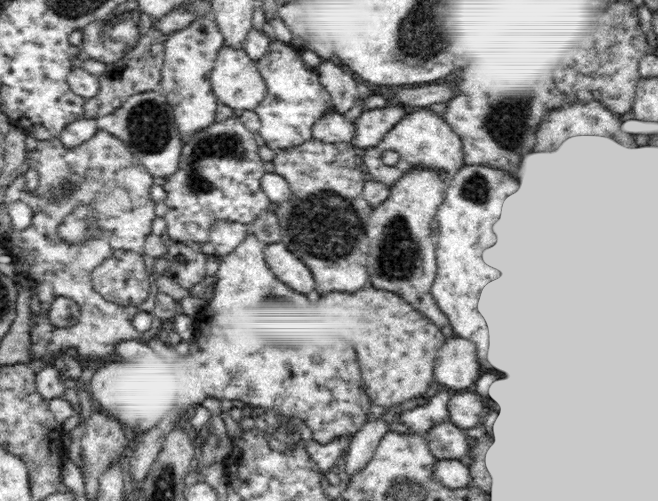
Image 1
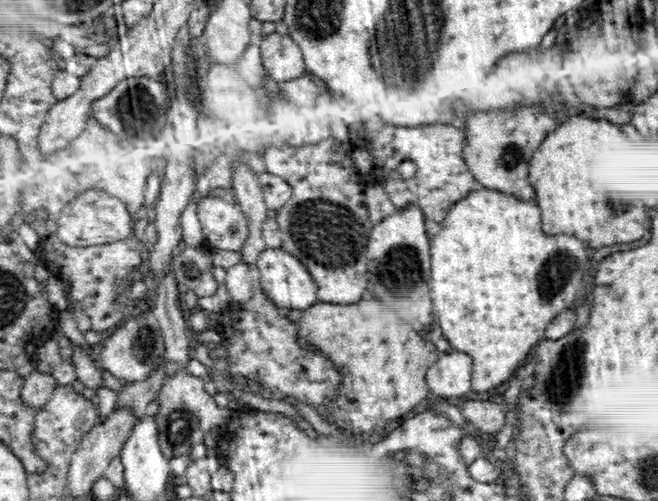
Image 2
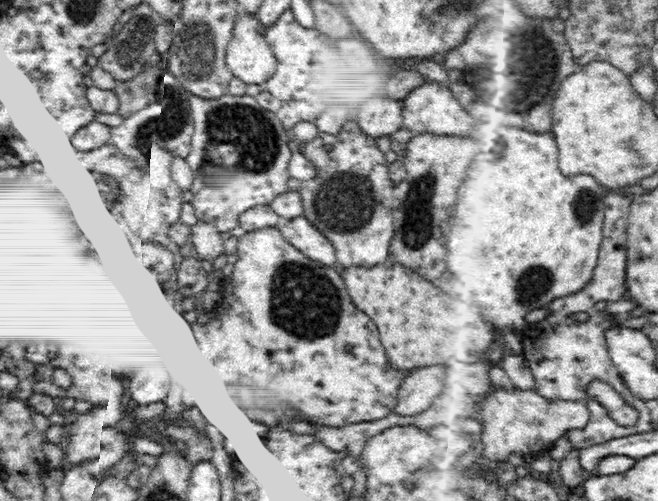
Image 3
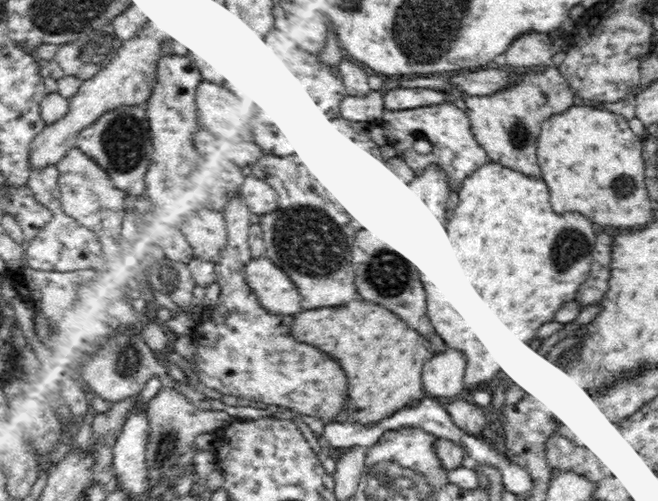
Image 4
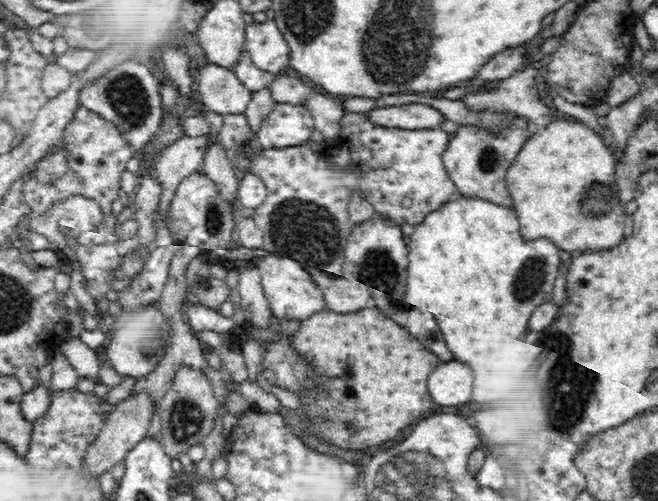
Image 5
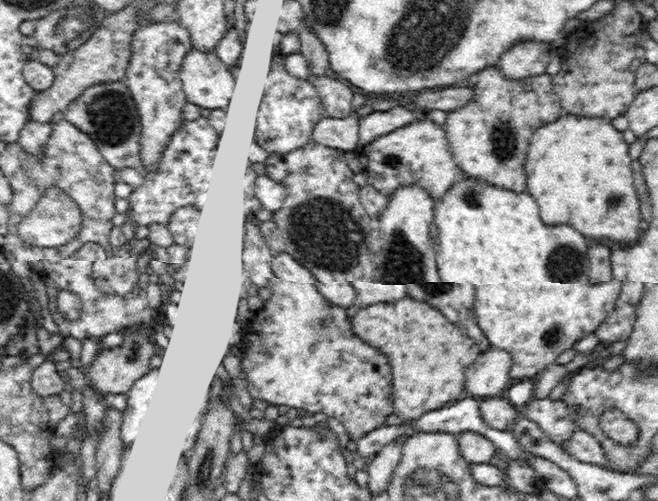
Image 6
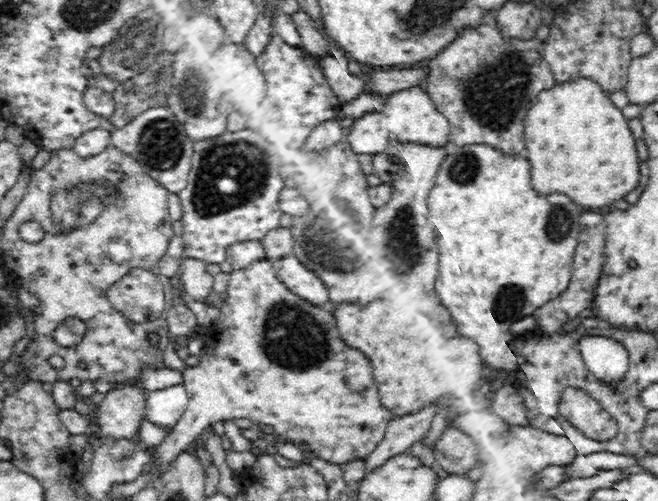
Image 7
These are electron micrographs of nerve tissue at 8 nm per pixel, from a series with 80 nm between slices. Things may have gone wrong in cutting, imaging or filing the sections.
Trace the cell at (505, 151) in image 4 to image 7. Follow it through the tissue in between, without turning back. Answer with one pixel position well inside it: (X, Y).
(484, 83)

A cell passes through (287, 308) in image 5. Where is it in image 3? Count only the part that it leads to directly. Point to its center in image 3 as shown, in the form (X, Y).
(301, 233)

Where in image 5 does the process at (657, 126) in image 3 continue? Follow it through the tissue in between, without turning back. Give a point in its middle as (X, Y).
(550, 181)

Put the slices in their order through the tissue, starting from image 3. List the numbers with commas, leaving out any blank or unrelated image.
3, 7, 1, 6, 4, 2, 5

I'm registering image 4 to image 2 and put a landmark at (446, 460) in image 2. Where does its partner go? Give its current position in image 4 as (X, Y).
(433, 467)

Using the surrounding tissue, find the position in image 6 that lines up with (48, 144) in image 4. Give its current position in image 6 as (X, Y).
(34, 109)

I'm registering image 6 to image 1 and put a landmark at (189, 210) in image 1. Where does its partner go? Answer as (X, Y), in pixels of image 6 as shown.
(156, 205)

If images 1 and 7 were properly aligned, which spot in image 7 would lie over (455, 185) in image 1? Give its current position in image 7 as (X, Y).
(444, 169)

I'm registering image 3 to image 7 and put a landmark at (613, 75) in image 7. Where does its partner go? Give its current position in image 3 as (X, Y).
(634, 64)

